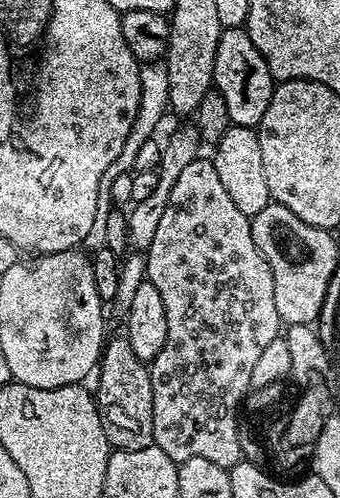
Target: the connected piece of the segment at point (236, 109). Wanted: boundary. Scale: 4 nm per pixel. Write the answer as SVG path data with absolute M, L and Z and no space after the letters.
M223 28L220 41L216 43L213 88L224 95L231 122L256 127L268 109L275 84L274 76L268 71L268 63L264 63L260 51L256 51L245 28Z

